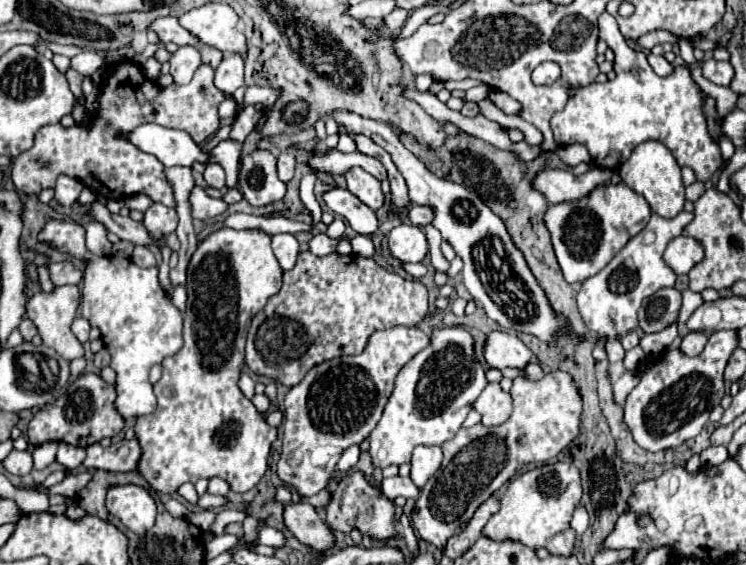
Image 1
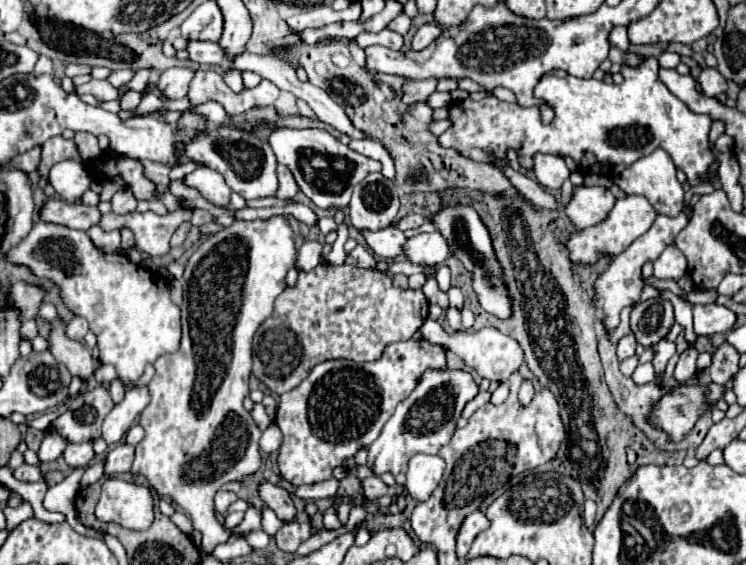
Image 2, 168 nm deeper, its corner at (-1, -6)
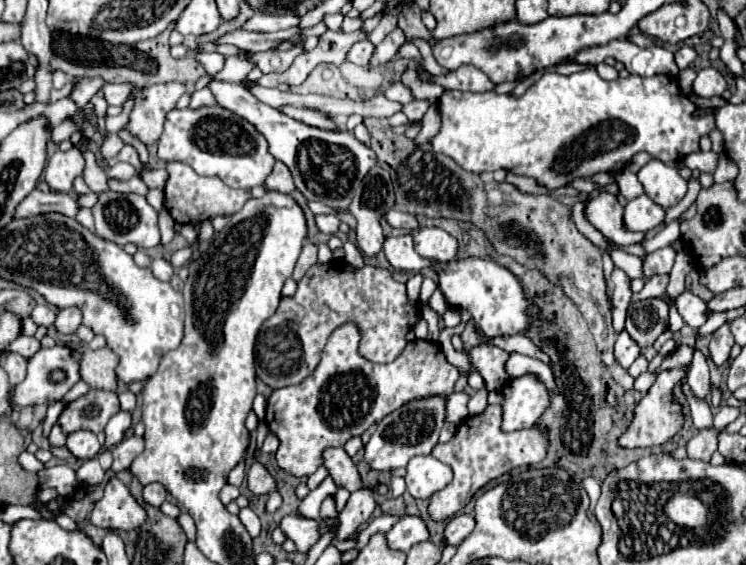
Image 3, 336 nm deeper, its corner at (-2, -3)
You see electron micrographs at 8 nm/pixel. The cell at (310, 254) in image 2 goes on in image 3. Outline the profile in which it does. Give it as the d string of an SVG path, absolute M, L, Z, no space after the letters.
M307 242L307 244L303 246L303 250L301 250L301 254L299 254L297 264L295 264L293 280L299 282L299 280L305 276L305 272L307 272L315 262L317 262L317 246L311 244L311 242Z

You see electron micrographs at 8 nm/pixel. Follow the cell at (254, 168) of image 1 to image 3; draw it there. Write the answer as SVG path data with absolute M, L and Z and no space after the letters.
M201 106L197 110L171 110L159 140L157 156L165 162L183 162L201 176L217 176L231 188L253 188L265 184L275 158L267 150L267 140L253 124L221 106Z

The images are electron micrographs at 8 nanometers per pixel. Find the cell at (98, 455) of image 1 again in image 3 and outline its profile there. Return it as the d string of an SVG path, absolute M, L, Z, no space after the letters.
M141 436L125 438L111 452L113 455L111 470L116 473L127 470L131 466L131 462L135 460L135 456L139 456L143 452L143 438Z

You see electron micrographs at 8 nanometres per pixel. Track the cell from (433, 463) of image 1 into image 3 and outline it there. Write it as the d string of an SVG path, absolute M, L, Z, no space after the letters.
M415 456L407 466L407 492L413 498L431 498L451 482L451 468L433 456Z

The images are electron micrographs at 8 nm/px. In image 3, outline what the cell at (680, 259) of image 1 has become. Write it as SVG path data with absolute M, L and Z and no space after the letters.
M665 246L665 248L655 250L655 252L645 256L643 274L647 278L651 278L655 274L667 274L667 272L671 272L673 262L675 262L675 250L671 246Z

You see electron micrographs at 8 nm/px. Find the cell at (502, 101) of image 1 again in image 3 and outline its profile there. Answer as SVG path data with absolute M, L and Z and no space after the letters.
M583 70L583 72L573 72L569 76L563 76L563 74L557 74L557 72L545 72L535 84L531 84L521 96L513 96L513 94L503 94L499 96L497 92L483 92L483 94L477 94L477 92L461 92L461 90L445 90L437 102L437 108L439 108L439 114L441 114L441 120L443 120L443 126L441 126L441 132L433 138L431 146L435 152L441 152L445 156L451 156L463 170L467 172L495 172L499 168L507 170L507 172L513 172L517 176L529 176L529 178L535 178L537 184L545 186L547 190L557 190L557 188L567 188L573 180L577 178L583 178L583 180L591 180L593 174L599 174L599 172L619 172L625 168L625 164L641 150L649 152L653 158L661 160L661 162L671 162L671 160L683 160L687 154L691 152L697 152L699 150L699 138L709 134L713 128L715 128L715 118L713 116L703 116L703 118L693 118L693 110L695 110L695 104L681 92L679 84L675 78L671 76L665 76L665 74L657 74L657 76L651 76L651 78L641 78L641 76L629 76L629 78L617 78L613 82L607 82L603 78L599 78L599 74L593 74L593 70Z

